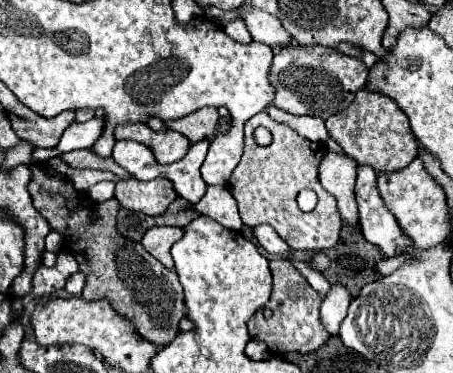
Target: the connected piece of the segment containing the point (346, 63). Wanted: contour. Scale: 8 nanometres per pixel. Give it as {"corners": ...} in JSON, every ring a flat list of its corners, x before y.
{"corners":[[292,45,274,51,272,61,272,85,276,87,276,97,272,105,286,109,294,115,310,115,328,119,334,113,346,109,354,93,366,85,368,69,362,65,360,59,352,59,348,55,338,53,330,47,302,47]]}

